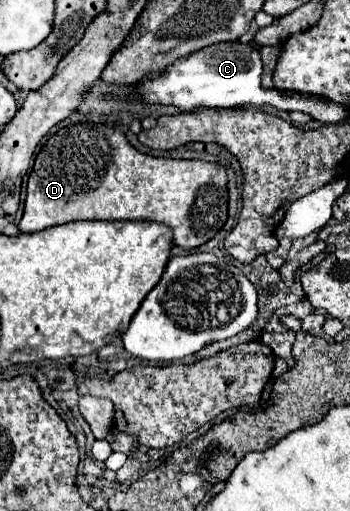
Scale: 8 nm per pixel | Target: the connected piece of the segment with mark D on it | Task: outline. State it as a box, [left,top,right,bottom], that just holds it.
[18,123,228,249]

